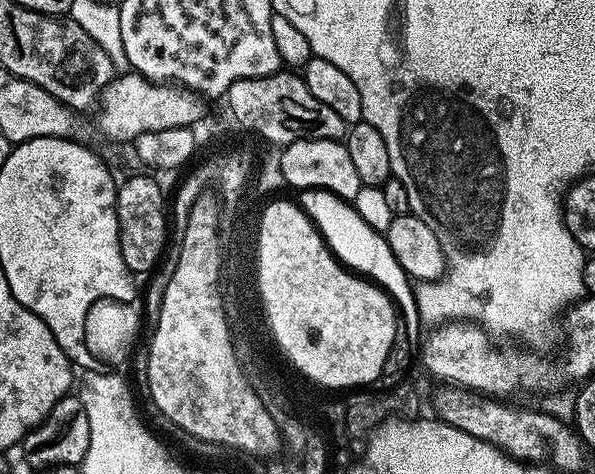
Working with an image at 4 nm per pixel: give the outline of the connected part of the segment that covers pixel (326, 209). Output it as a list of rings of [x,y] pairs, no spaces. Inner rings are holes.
[[[306,188],[299,193],[300,208],[312,219],[316,229],[324,237],[328,251],[357,274],[363,274],[367,279],[383,288],[392,298],[398,309],[398,320],[421,320],[416,305],[416,294],[413,281],[408,273],[402,270],[398,258],[390,250],[387,239],[381,233],[374,231],[356,213],[355,207],[341,196],[327,192],[321,188]]]

